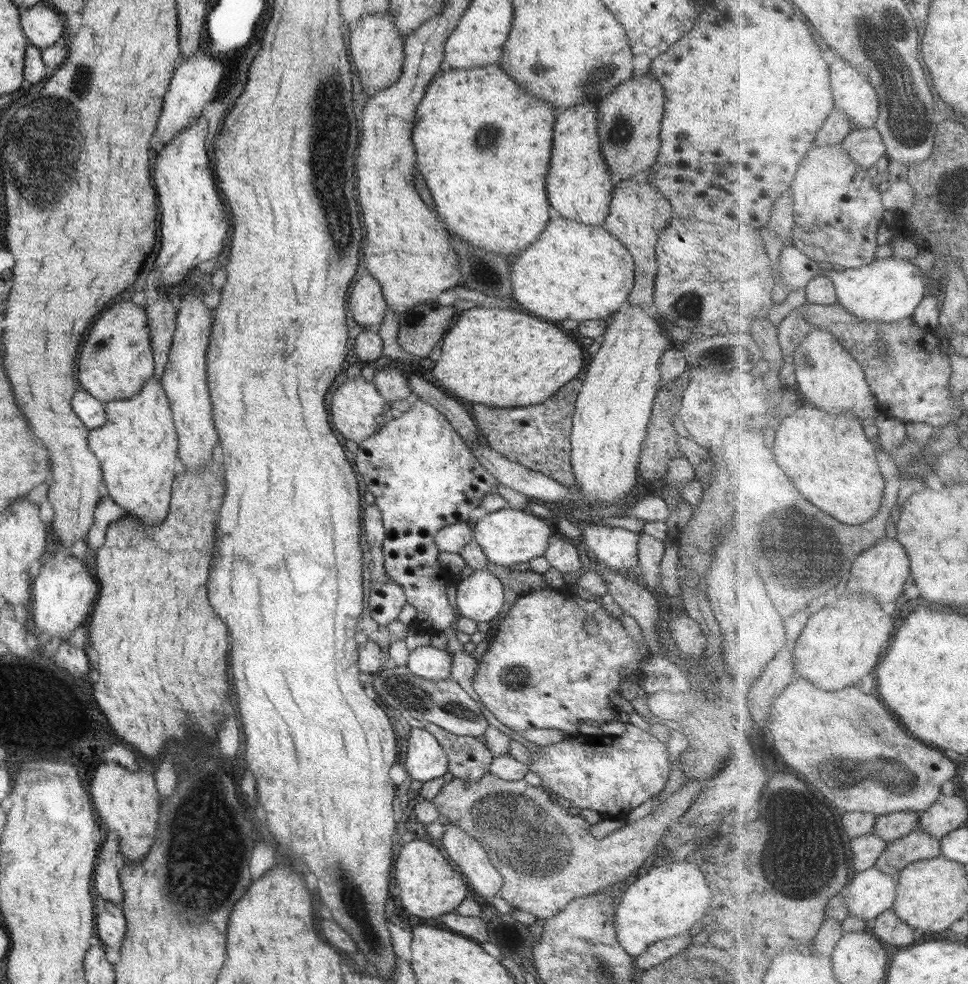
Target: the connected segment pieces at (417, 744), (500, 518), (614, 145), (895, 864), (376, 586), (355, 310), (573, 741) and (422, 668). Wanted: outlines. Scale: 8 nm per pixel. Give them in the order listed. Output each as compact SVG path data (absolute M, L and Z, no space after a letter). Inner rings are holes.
M411 728L405 768L414 780L420 782L440 778L448 772L448 757L431 732Z
M511 507L491 512L481 519L475 518L471 524L473 539L482 547L488 560L508 567L543 556L548 544L557 535L552 521L536 516L528 510L521 511Z
M648 72L620 83L597 103L600 151L612 173L612 183L646 174L657 161L661 147L660 120L664 118L664 87Z
M915 831L904 838L890 841L876 867L900 879L903 870L910 864L942 855L943 846L940 839L934 837L932 833Z
M388 573L382 574L376 582L372 583L368 608L370 608L370 616L376 623L387 626L390 622L394 622L405 604L404 589L400 584L394 583Z
M370 273L362 276L347 297L354 320L364 329L381 324L388 310L382 285Z
M630 722L625 724L625 727L626 732L620 736L578 734L557 744L541 747L537 754L531 752L529 770L537 774L543 789L548 790L554 797L566 798L578 809L596 810L603 818L626 817L634 808L664 790L673 767L670 760L672 755L659 738Z
M427 645L412 650L406 666L411 674L437 682L451 676L452 663L453 658L448 651Z

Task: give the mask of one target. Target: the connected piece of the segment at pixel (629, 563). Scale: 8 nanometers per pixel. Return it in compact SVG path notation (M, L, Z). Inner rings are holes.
M582 521L578 525L586 540L582 548L598 562L623 573L639 564L639 533L622 527L609 527L596 521Z

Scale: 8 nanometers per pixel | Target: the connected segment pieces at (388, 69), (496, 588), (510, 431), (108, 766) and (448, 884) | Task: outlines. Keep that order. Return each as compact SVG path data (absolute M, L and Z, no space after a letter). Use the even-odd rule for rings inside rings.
M388 10L384 13L374 13L374 15L362 15L352 25L350 58L356 64L362 86L368 96L371 97L380 89L392 85L400 77L405 58L404 40L405 37L400 35L400 31L392 19L392 13L388 13Z
M488 569L473 571L457 586L456 608L460 616L475 622L491 622L504 606L504 584Z
M582 377L572 378L560 392L550 396L542 404L525 407L496 408L481 404L468 406L468 410L482 432L484 441L492 450L500 452L508 460L540 472L560 484L574 486L576 476L570 463L570 435L573 427L575 402L582 389Z
M104 762L96 768L96 774L90 782L90 794L107 837L116 837L120 841L124 862L140 861L154 844L161 808L154 775L141 767L130 771L116 762Z
M424 838L400 844L400 854L394 862L394 878L400 890L398 898L402 908L420 918L438 918L442 914L454 913L466 900L466 891L470 888L465 876L456 872L442 852Z

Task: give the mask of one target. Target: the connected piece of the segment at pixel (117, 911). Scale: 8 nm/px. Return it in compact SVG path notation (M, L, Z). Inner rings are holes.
M99 898L99 911L95 911L94 922L98 930L98 938L114 949L120 948L127 929L127 920L123 915L121 905L116 905L110 901L104 901Z

